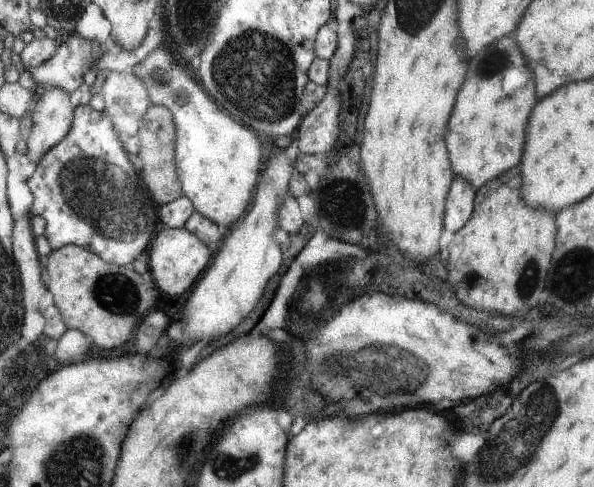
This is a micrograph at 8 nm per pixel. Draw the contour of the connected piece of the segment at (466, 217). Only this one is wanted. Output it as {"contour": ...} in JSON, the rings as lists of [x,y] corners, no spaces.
{"contour":[[[461,176],[454,178],[446,202],[447,231],[458,233],[474,215],[478,190]]]}

